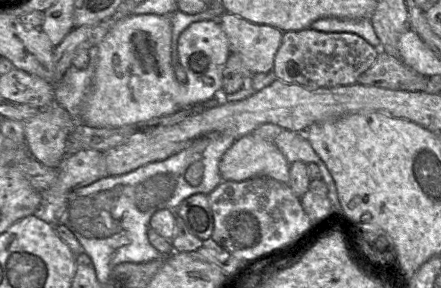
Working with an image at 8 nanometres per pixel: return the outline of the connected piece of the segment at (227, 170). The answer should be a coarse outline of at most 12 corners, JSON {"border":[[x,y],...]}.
{"border":[[250,133],[219,162],[223,181],[269,177],[288,184],[273,141]]}

